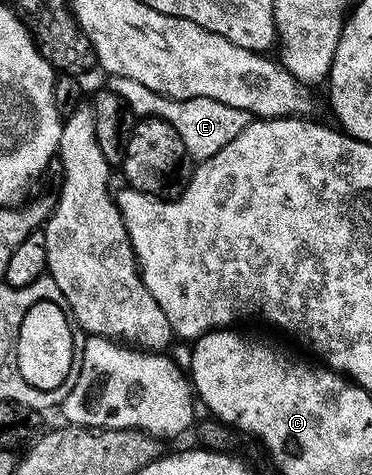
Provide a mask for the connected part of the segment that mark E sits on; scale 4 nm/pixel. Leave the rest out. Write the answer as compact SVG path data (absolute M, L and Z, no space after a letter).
M111 76L109 86L117 94L121 94L121 98L125 98L129 110L136 117L156 116L169 122L169 126L173 126L173 130L181 134L181 142L185 142L187 155L195 162L208 160L210 156L217 154L217 150L221 150L221 146L229 146L229 142L233 142L233 138L237 138L237 134L241 134L241 130L245 130L245 126L249 126L253 119L251 113L225 106L225 102L217 102L213 98L174 100L162 96L149 90L149 86L141 86L141 82L133 82L133 78Z

